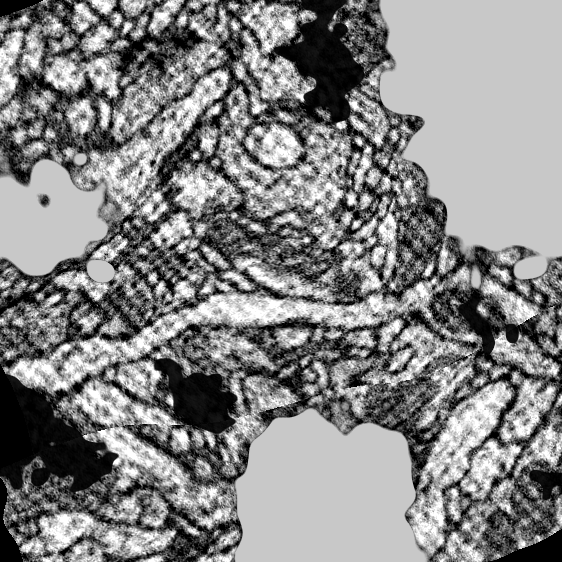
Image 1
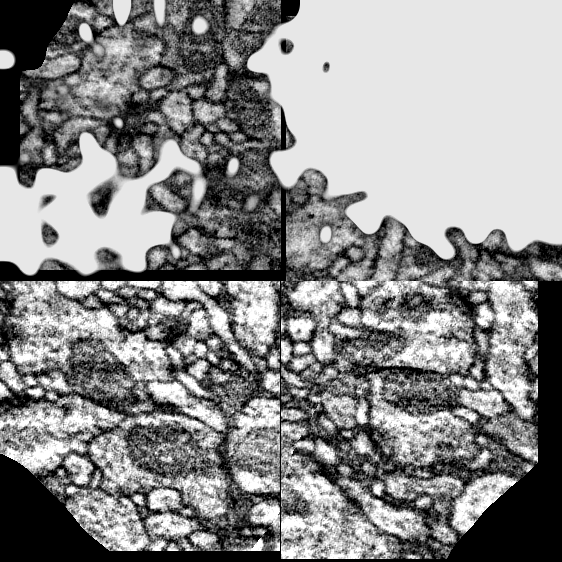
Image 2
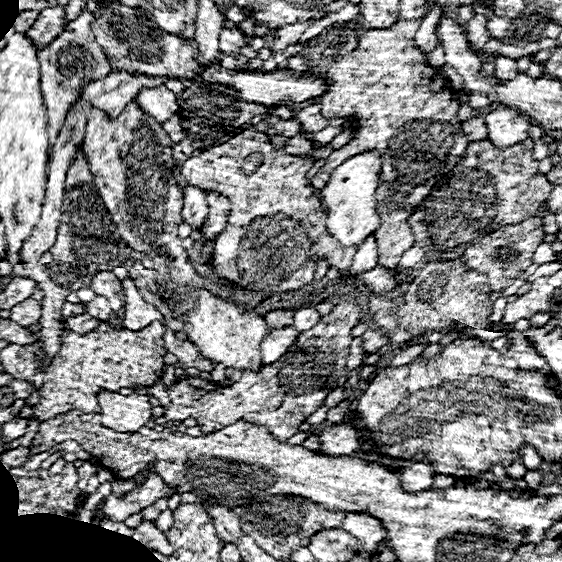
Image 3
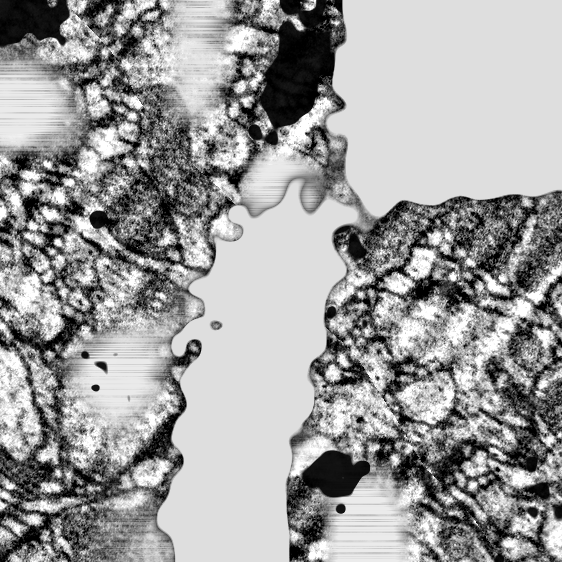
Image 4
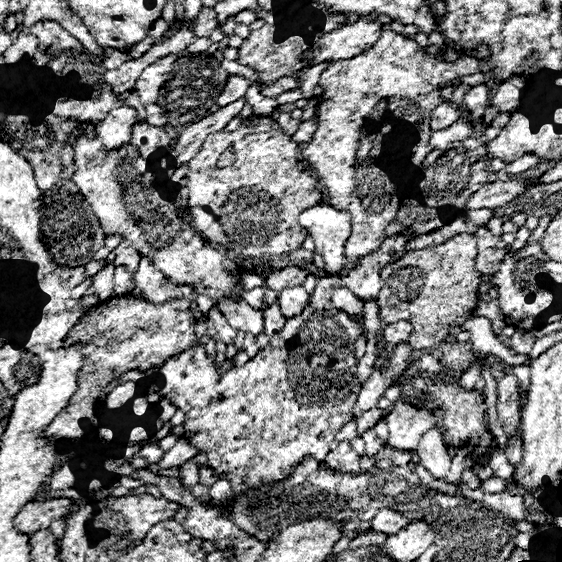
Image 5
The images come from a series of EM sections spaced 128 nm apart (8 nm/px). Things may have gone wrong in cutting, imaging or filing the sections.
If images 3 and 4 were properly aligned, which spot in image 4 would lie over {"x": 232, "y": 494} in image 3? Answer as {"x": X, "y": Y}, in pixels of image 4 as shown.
{"x": 320, "y": 522}

